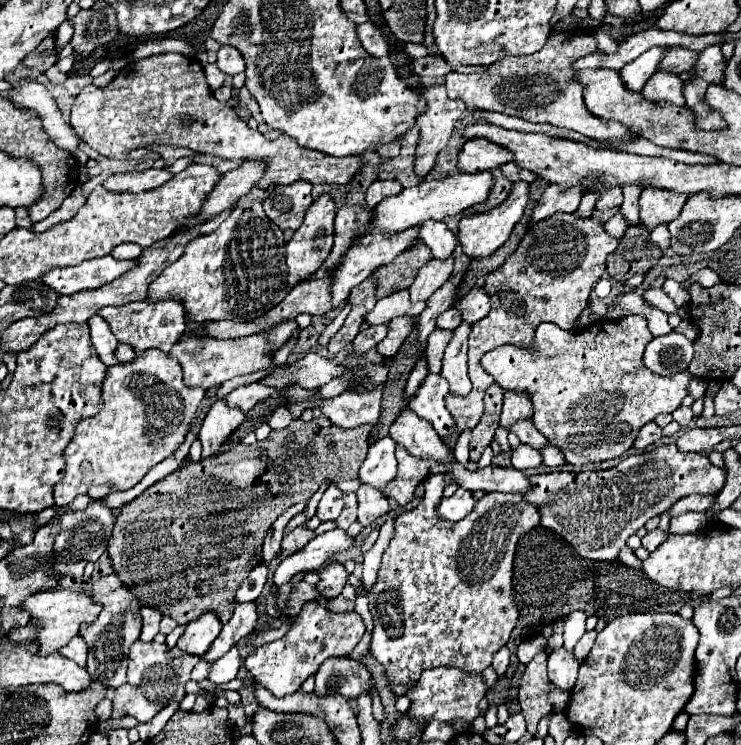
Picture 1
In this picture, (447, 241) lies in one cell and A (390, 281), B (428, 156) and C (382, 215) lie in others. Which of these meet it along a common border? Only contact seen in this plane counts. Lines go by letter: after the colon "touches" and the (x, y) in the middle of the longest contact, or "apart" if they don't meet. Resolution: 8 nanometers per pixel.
A: touches (427, 246)
B: apart
C: touches (431, 221)

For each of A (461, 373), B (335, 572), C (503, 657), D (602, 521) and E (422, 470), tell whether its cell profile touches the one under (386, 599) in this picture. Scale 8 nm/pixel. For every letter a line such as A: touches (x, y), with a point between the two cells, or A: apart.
A: apart
B: apart
C: touches (496, 653)
D: touches (537, 507)
E: touches (429, 475)

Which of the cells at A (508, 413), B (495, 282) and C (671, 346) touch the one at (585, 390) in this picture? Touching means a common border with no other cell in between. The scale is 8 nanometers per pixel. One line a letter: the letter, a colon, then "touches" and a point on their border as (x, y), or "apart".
A: touches (529, 398)
B: touches (519, 346)
C: touches (651, 370)

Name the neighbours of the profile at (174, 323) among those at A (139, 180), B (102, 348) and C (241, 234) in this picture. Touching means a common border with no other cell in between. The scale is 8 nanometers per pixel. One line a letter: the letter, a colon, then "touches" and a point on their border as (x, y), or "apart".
A: apart
B: touches (109, 327)
C: touches (171, 299)

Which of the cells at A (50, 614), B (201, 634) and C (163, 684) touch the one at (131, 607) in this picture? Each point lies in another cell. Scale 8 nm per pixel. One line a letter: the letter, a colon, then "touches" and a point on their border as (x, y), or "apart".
A: touches (97, 617)
B: apart
C: touches (126, 665)

